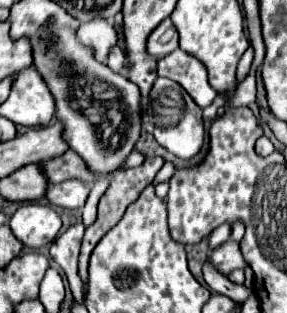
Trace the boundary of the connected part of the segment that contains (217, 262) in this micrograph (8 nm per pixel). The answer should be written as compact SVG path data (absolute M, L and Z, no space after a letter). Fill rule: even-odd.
M228 240L222 246L218 246L214 252L210 252L208 262L220 272L220 274L230 274L234 268L244 268L246 262L240 254L238 242Z

